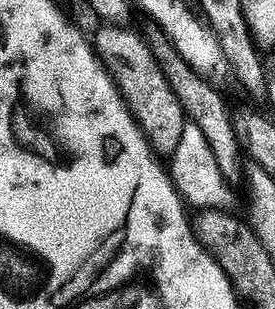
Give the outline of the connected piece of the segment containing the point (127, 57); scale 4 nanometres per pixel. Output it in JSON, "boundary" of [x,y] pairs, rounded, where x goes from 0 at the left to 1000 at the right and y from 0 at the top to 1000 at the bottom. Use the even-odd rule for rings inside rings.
{"boundary":[[[378,78],[360,91],[367,97],[342,120],[342,159],[378,230],[429,285],[545,479],[571,505],[625,505],[644,472],[673,456],[676,372],[633,285],[618,285],[618,259],[604,259],[560,168],[524,133],[520,107],[495,100],[491,110],[465,84]]]}

